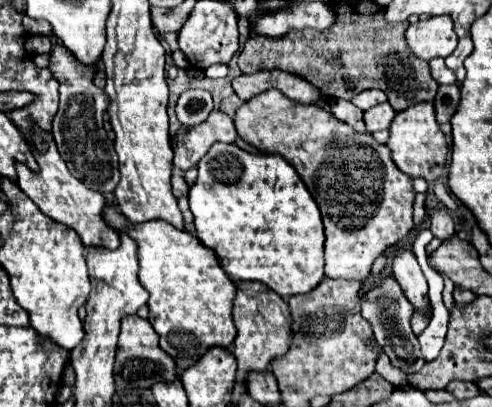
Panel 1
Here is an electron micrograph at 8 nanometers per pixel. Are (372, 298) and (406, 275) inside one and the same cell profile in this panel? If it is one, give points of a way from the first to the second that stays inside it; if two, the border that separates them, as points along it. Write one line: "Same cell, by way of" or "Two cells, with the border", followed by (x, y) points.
Two cells, with the border (393, 276), (395, 276), (395, 279), (399, 282), (399, 285), (403, 288), (405, 295), (407, 295), (407, 299), (411, 300), (414, 310)

